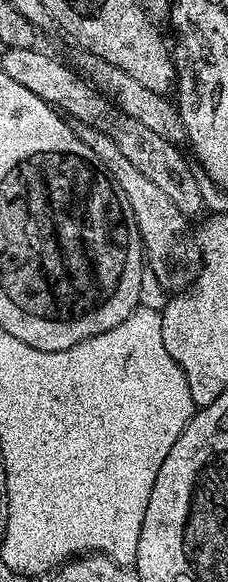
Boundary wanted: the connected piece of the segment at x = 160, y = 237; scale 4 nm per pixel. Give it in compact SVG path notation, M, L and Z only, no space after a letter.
M83 125L78 128L77 134L81 141L85 141L85 145L89 145L89 149L93 149L93 157L101 161L101 165L118 185L119 193L125 197L143 242L146 266L155 274L163 290L179 293L190 288L199 274L201 260L196 236L192 228L191 231L187 228L188 216L183 215L181 209L177 209L177 205L169 201L169 196L163 190L157 189L157 185L153 185L153 181L149 181L145 173L141 173L126 159L125 153L117 149L113 137L106 130Z

